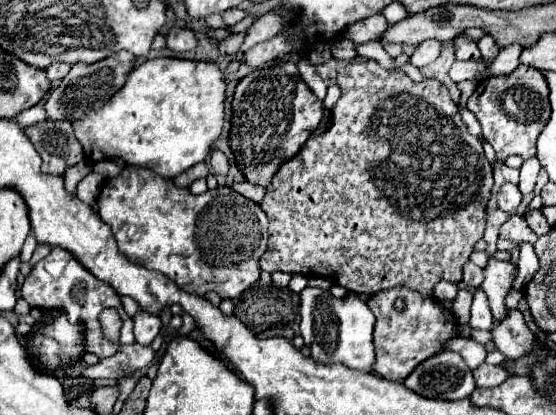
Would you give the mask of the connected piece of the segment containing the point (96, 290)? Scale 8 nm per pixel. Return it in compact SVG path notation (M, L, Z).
M53 247L53 251L41 259L33 271L25 277L25 283L21 287L21 297L31 305L31 307L41 307L41 309L61 309L67 313L71 323L81 323L85 327L85 349L89 353L95 353L99 359L103 357L111 357L117 353L117 345L107 341L101 333L101 325L99 325L99 313L107 307L115 307L123 319L123 327L121 327L121 339L119 343L133 343L133 319L125 313L123 303L119 293L103 283L101 279L97 279L89 269L85 269L75 255L71 255L69 251L65 251L63 247Z

